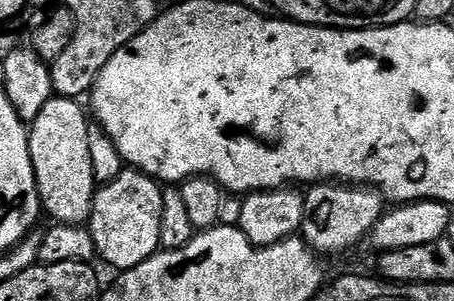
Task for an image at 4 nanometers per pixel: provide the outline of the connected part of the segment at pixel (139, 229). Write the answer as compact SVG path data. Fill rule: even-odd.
M125 168L117 180L100 185L95 191L89 229L96 255L104 258L115 272L137 268L159 253L163 190L160 183L134 168Z

